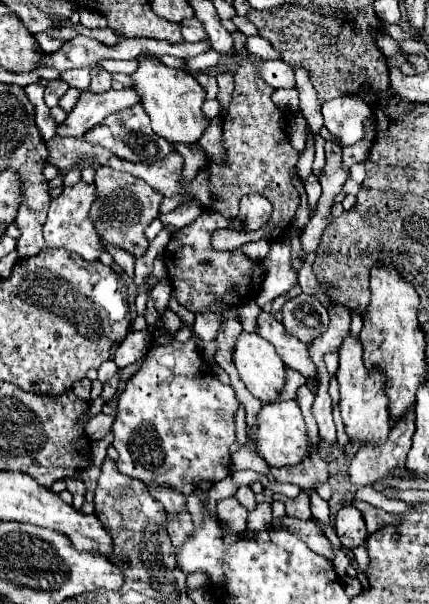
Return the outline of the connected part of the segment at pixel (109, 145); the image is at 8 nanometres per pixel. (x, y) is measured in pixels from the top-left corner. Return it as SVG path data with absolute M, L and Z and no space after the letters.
M139 103L133 107L127 107L125 111L105 117L97 127L93 127L85 133L85 141L91 145L101 145L101 147L109 149L113 155L117 155L125 161L133 161L133 163L153 163L173 151L173 145L167 139L153 135L151 127L149 127L149 117L145 115L145 111Z

